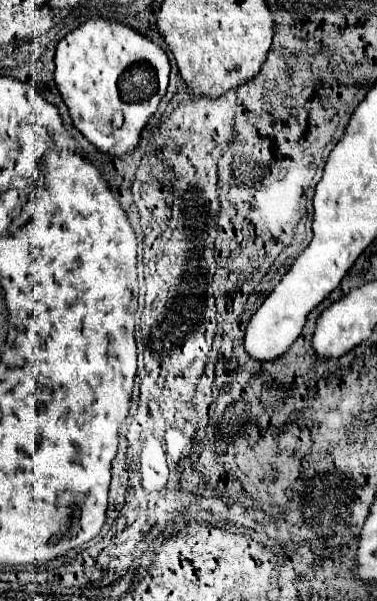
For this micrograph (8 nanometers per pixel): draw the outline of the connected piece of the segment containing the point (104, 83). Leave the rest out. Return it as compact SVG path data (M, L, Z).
M87 20L83 26L67 34L57 44L55 54L55 84L67 104L75 128L101 152L111 156L123 156L137 148L141 130L149 118L157 112L159 100L163 98L169 82L169 60L163 48L139 32L121 26L113 20Z

